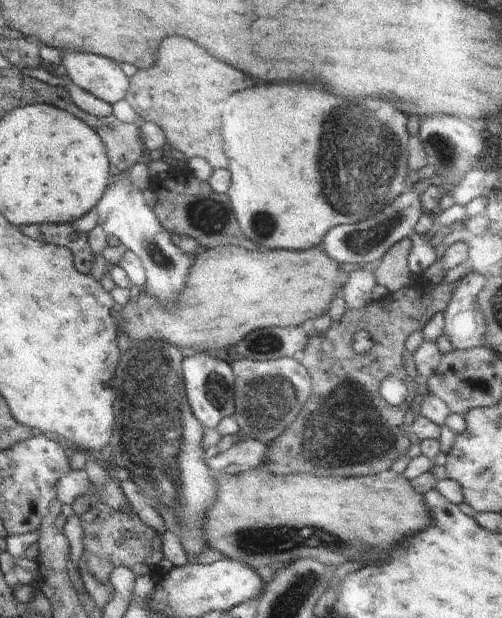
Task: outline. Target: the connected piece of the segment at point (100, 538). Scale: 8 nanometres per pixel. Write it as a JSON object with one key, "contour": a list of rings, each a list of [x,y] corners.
{"contour":[[[96,501],[90,510],[79,517],[84,529],[84,558],[89,575],[104,585],[110,572],[118,565],[131,568],[136,574],[157,573],[158,563],[163,559],[161,538],[163,533],[145,525],[135,513],[115,511],[113,507]]]}

